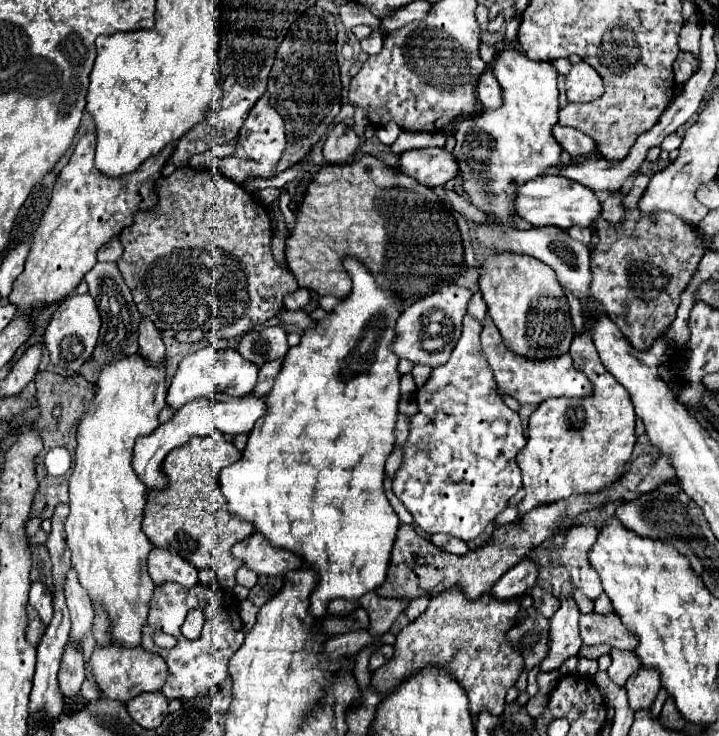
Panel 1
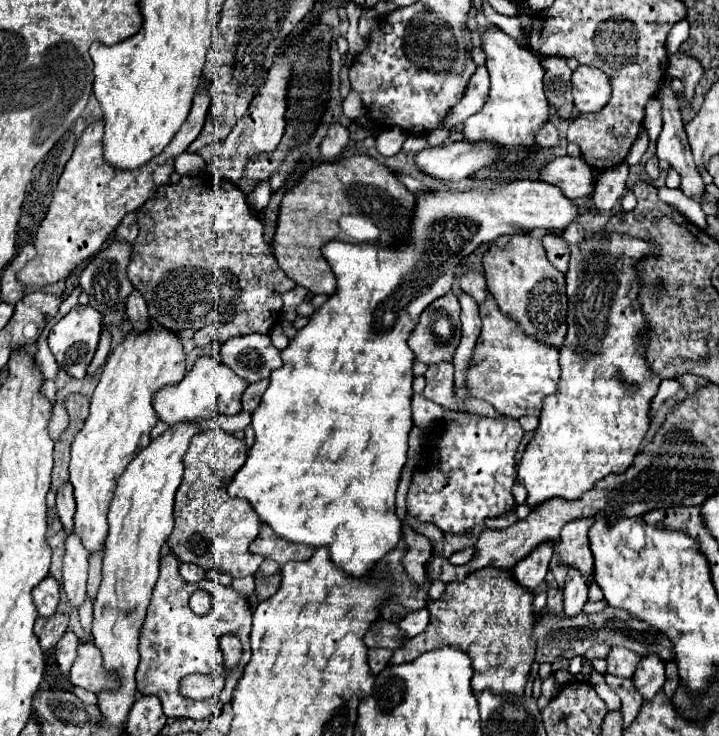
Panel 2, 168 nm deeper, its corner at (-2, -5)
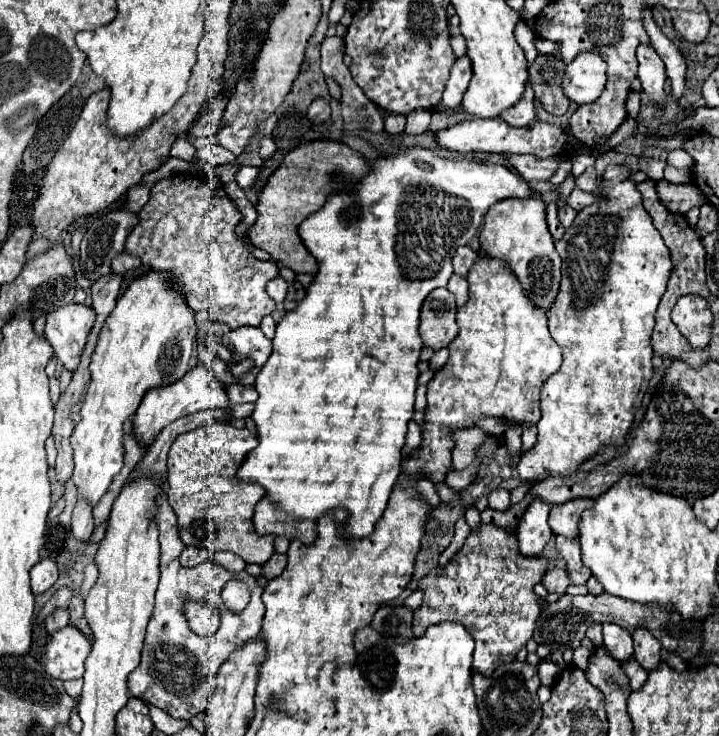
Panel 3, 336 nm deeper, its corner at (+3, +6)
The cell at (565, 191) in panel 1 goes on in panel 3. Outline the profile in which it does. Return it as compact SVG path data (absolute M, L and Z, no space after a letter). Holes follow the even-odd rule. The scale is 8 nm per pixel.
M411 148L411 150L401 150L395 156L383 154L379 160L373 162L371 174L363 178L359 184L359 190L355 196L351 194L335 194L327 200L327 206L311 214L303 224L299 226L299 236L307 250L317 258L319 272L313 278L313 284L307 288L307 296L299 302L299 306L293 312L287 312L283 320L277 324L277 334L273 338L273 354L265 362L263 370L257 374L255 390L259 392L259 400L255 402L255 410L251 418L255 420L257 426L257 440L259 444L255 450L251 450L243 464L237 470L237 478L243 482L253 482L265 488L265 498L271 500L281 512L301 518L301 520L319 520L327 516L333 510L345 510L347 518L341 524L341 532L345 540L353 540L355 536L369 536L375 530L377 520L383 516L389 494L393 490L393 484L397 482L401 474L399 458L401 458L401 448L405 444L405 434L407 434L407 424L413 418L413 404L415 404L415 388L417 388L417 360L423 348L423 342L419 338L419 310L425 300L425 296L441 286L447 286L449 276L453 274L453 264L451 258L455 250L463 244L467 244L481 228L483 218L487 210L507 198L531 198L535 196L535 190L517 174L511 172L507 166L501 164L491 164L491 162L475 162L475 160L465 160L465 158L441 158L431 150L425 148ZM351 200L357 202L357 212L359 218L353 224L347 224L343 220L343 214L351 210Z

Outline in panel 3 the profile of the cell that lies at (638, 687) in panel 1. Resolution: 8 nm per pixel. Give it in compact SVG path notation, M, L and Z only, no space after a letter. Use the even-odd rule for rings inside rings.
M645 628L635 630L633 634L633 642L635 642L635 660L639 662L639 666L643 666L643 670L651 672L659 666L659 652L661 652L661 644L659 640L655 640Z

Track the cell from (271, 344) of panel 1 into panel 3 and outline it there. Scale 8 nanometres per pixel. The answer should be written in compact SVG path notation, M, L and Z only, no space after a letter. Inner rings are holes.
M243 326L237 330L231 330L215 340L209 340L209 348L205 342L199 342L199 360L215 374L217 380L221 380L223 384L245 384L245 386L253 386L255 384L255 376L257 372L263 368L263 364L267 362L267 358L273 352L271 340L265 338L265 334L259 328L253 326Z

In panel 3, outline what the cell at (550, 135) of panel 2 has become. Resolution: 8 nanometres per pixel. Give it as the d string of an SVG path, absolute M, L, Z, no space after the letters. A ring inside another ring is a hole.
M531 86L527 88L527 92L523 94L523 98L519 100L519 104L515 104L515 108L507 110L501 114L501 118L505 122L509 122L511 126L531 126L533 118L535 118L535 106L533 106L533 90Z

